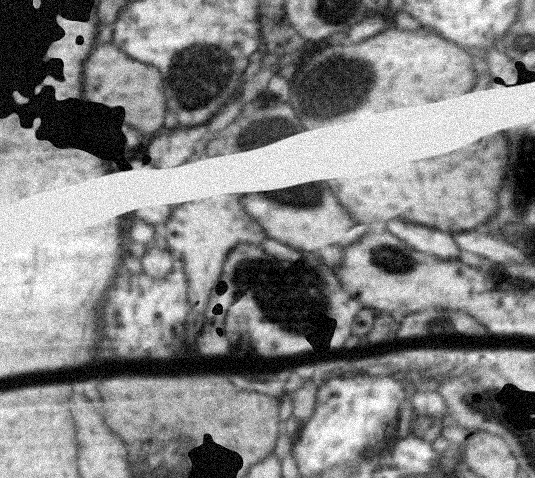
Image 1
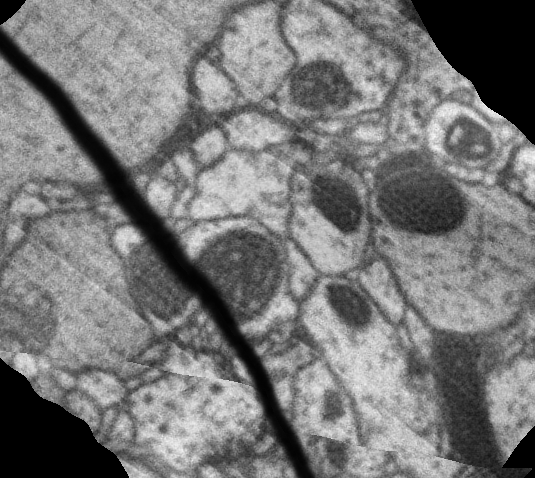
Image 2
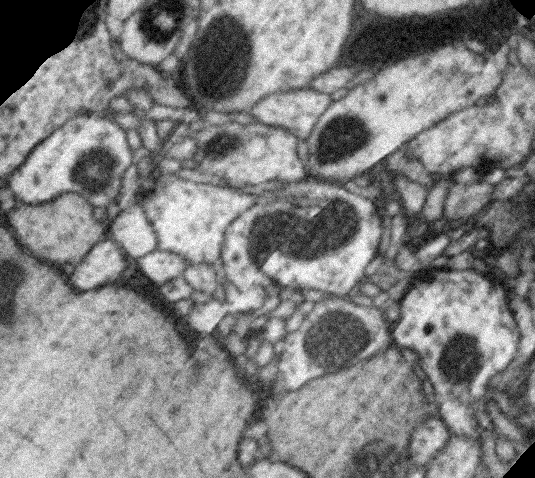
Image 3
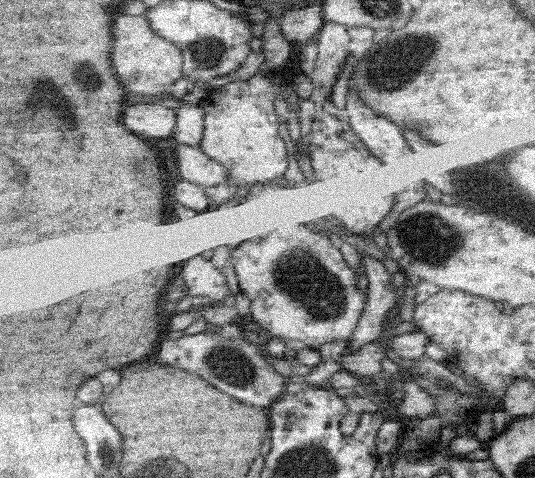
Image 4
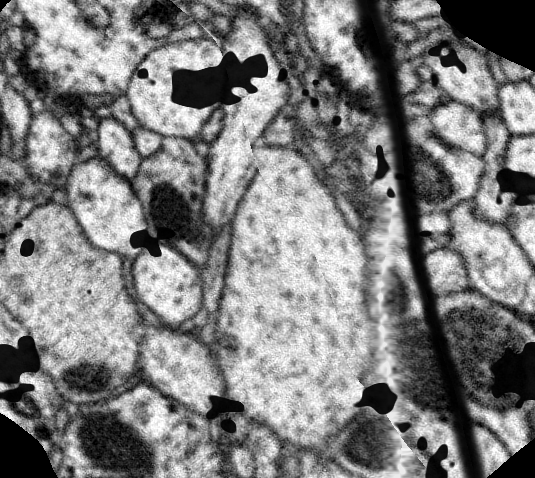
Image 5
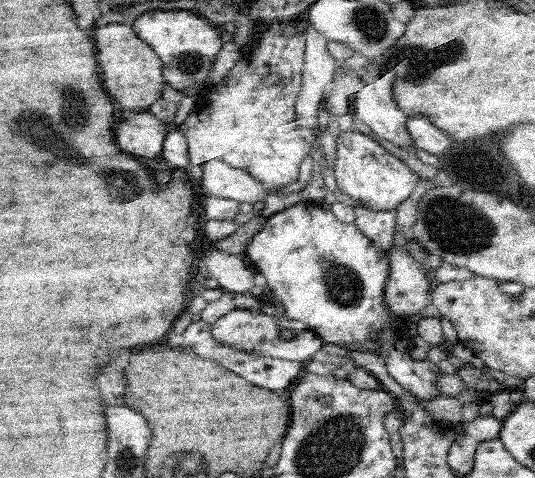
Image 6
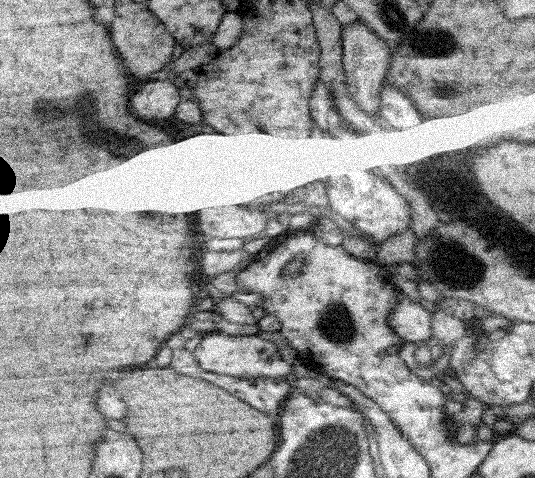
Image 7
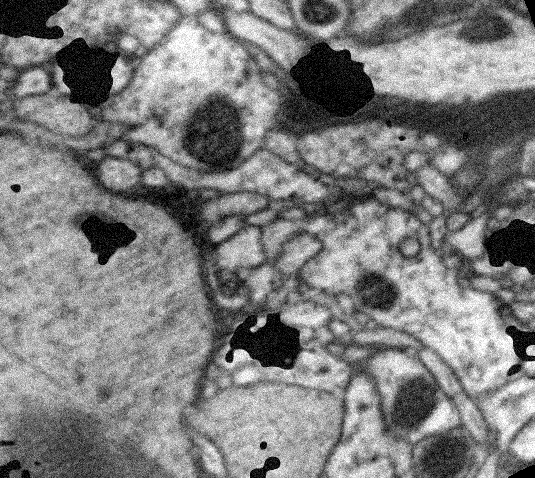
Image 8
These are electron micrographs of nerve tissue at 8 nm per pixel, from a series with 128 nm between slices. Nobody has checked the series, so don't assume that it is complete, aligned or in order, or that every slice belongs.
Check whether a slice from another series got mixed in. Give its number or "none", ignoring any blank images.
5

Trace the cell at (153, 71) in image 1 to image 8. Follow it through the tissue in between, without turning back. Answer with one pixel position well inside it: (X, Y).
(65, 113)

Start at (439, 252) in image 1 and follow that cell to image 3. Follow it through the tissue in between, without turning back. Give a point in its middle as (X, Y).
(300, 109)

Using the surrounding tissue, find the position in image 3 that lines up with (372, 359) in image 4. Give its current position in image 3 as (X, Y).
(426, 227)

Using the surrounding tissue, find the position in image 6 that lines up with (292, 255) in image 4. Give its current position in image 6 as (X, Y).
(303, 235)

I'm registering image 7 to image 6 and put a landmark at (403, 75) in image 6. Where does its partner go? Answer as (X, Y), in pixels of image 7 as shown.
(388, 65)

